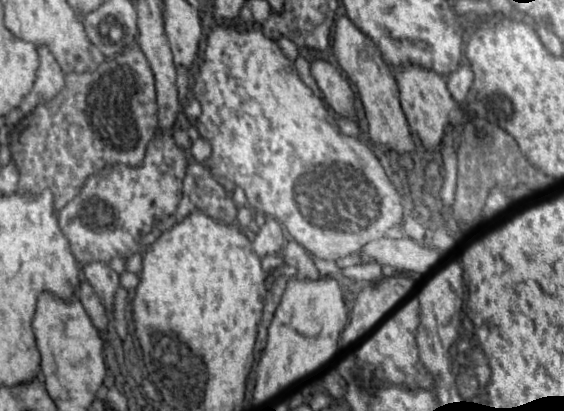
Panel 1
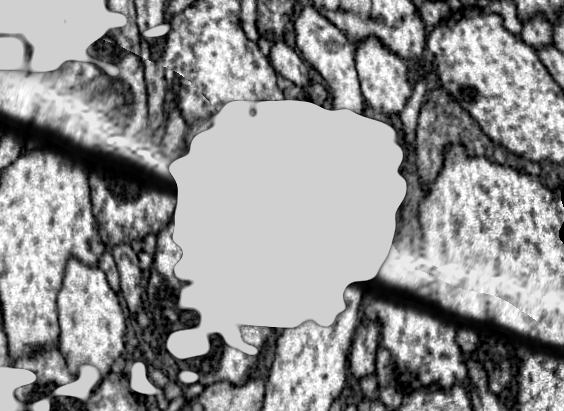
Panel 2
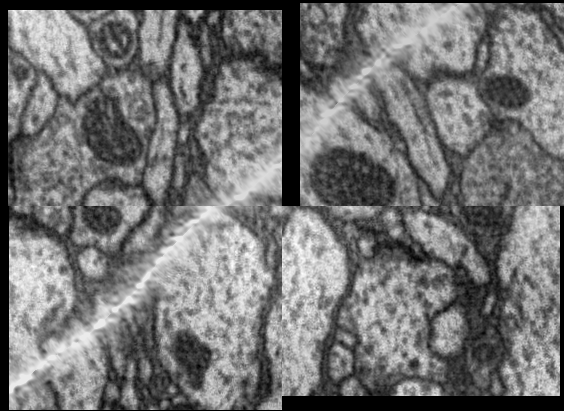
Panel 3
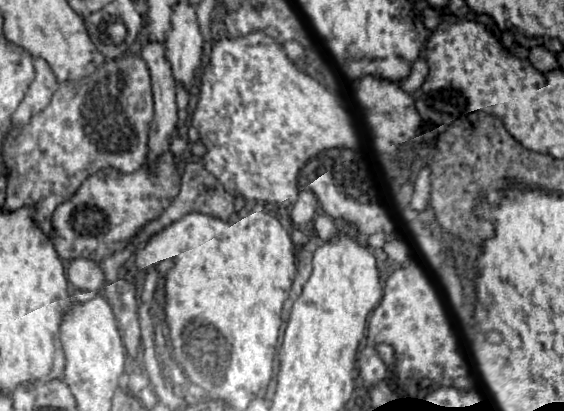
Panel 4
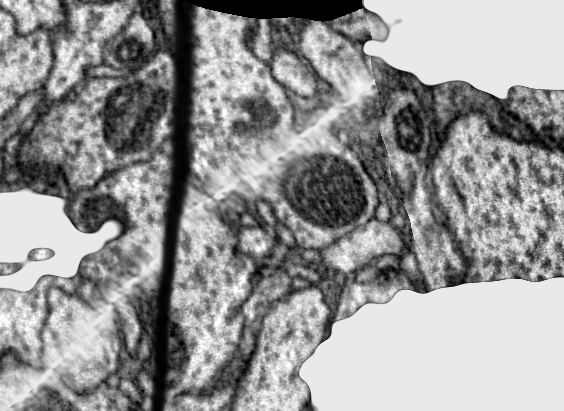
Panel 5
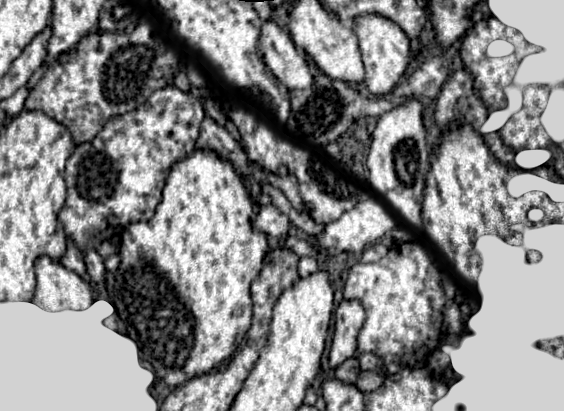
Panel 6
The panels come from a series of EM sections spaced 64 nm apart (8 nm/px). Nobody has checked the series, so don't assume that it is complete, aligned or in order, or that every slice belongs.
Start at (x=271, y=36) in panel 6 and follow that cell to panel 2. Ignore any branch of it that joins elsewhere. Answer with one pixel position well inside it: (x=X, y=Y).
(x=285, y=60)

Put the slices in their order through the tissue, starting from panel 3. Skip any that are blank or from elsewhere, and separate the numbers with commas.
3, 4, 1, 2, 5, 6

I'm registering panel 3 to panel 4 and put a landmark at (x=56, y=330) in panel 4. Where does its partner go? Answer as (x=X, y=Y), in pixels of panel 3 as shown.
(x=34, y=336)

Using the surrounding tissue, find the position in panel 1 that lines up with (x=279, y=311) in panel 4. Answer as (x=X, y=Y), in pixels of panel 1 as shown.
(x=253, y=337)

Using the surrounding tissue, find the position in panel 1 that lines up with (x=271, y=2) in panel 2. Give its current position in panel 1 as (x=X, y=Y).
(x=302, y=9)

